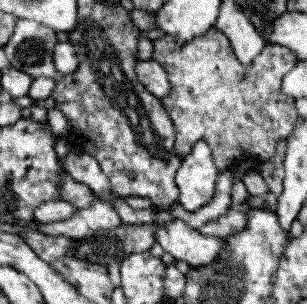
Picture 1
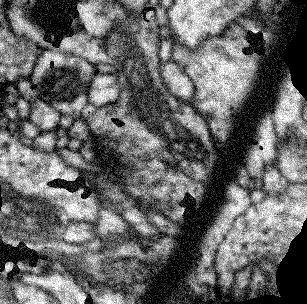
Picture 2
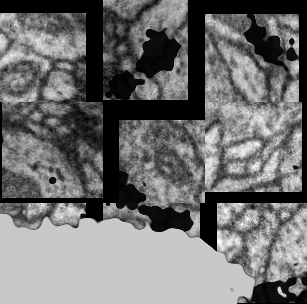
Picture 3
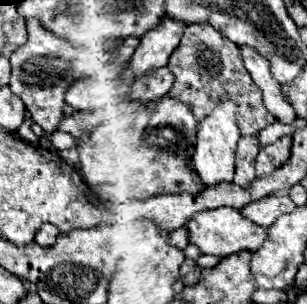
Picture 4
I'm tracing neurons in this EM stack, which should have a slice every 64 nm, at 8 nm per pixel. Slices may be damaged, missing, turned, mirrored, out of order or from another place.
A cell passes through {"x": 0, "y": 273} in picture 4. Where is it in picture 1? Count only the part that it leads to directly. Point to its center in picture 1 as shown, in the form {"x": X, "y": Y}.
{"x": 19, "y": 288}

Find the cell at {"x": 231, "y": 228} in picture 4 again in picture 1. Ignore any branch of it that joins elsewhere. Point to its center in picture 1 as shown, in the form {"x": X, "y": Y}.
{"x": 178, "y": 239}

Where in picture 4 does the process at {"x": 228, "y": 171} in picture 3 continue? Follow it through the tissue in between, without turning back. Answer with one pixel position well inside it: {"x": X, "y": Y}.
{"x": 246, "y": 160}

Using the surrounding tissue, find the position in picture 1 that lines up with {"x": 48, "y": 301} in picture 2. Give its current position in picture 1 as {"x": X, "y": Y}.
{"x": 20, "y": 277}

